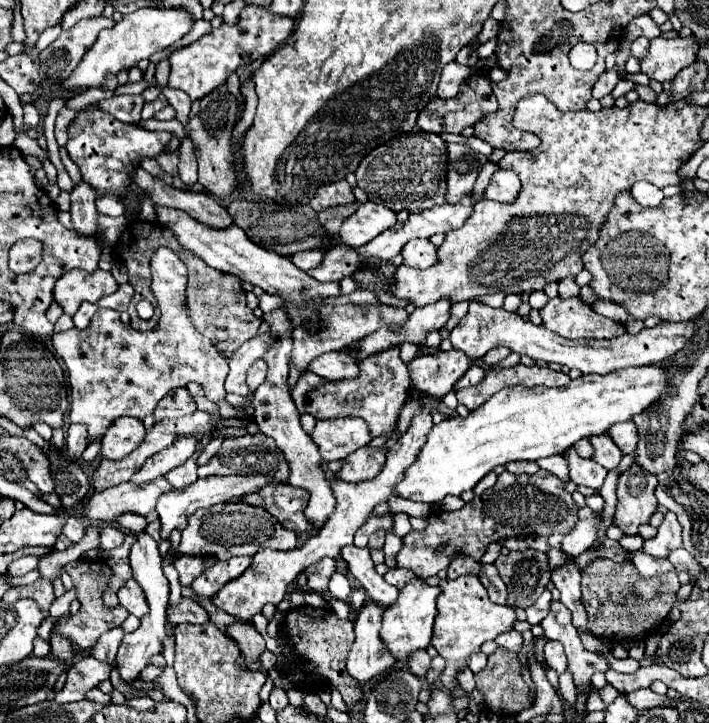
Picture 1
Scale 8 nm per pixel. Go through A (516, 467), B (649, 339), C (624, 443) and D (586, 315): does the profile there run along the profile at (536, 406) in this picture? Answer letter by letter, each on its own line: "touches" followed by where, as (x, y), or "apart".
A: touches (520, 460)
B: touches (621, 368)
C: touches (619, 422)
D: apart

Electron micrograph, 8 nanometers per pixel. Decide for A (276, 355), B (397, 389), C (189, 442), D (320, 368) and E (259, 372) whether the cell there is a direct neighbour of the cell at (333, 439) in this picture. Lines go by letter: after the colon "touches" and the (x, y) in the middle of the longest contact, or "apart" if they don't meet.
A: touches (317, 447)
B: touches (351, 415)
C: apart
D: apart
E: apart

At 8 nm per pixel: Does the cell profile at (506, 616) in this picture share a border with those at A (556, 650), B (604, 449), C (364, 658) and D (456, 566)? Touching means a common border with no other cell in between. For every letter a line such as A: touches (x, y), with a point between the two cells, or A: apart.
A: apart
B: apart
C: apart
D: touches (461, 576)

